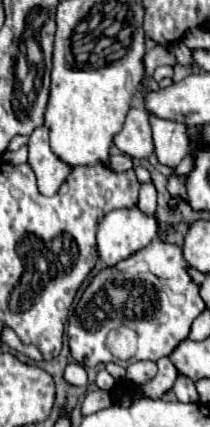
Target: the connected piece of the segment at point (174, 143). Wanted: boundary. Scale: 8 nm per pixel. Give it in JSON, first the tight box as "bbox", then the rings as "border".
{"bbox":[150,115,190,167],"border":[[[150,115],[156,155],[162,165],[176,167],[190,151],[188,127],[178,121],[164,121]]]}

